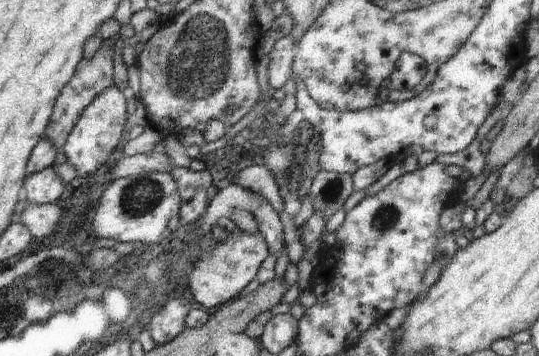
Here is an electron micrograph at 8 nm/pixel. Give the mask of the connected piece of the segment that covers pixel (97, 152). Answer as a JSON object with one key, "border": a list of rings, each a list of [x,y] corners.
{"border":[[[116,86],[108,87],[99,94],[80,115],[76,126],[67,136],[62,148],[67,161],[76,169],[77,176],[86,178],[93,175],[99,166],[106,164],[115,148],[125,140],[126,135],[126,96]]]}

